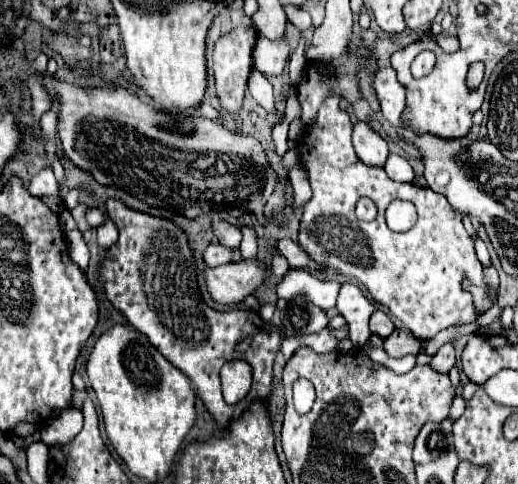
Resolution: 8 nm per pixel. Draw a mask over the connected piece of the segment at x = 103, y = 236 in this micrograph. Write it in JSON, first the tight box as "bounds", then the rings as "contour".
{"bounds":[98,215,118,249],"contour":[[[106,215],[106,223],[102,227],[98,227],[98,245],[102,249],[110,249],[112,243],[116,243],[118,239],[118,229],[114,225],[114,221]]]}

